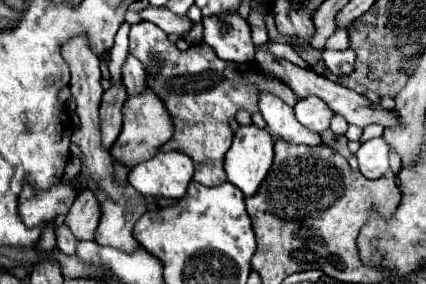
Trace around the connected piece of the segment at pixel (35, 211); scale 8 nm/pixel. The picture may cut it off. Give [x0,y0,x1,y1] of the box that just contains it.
[18,181,78,229]

